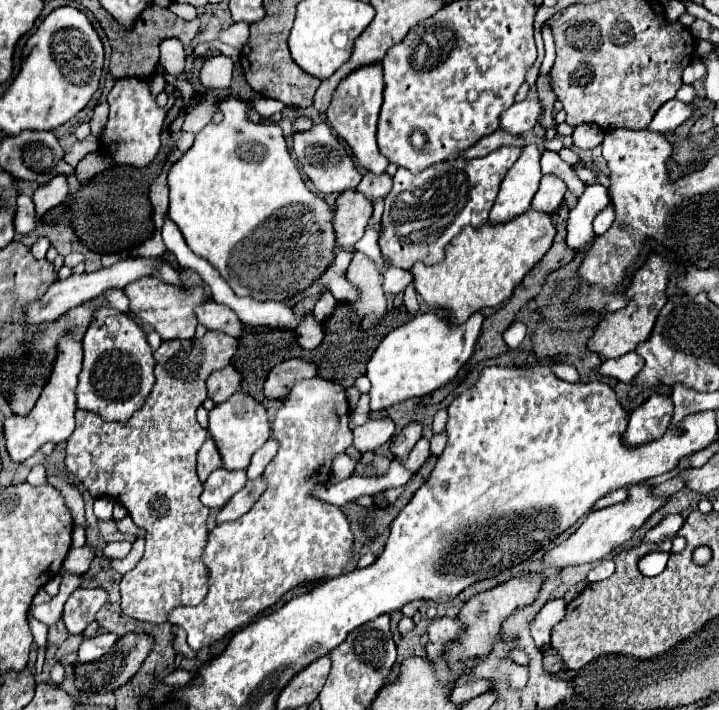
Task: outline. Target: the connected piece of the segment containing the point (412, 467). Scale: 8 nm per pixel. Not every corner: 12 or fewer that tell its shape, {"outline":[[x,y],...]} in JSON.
{"outline":[[428,439],[412,447],[408,459],[400,461],[404,469],[418,471],[430,457]]}

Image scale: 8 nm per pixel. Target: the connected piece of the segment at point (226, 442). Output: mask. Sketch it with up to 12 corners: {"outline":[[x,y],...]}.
{"outline":[[238,389],[208,413],[228,471],[268,441],[266,409]]}

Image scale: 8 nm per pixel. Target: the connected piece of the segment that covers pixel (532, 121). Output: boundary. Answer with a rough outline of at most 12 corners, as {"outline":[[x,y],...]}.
{"outline":[[538,99],[514,103],[500,115],[500,129],[522,135],[536,125]]}

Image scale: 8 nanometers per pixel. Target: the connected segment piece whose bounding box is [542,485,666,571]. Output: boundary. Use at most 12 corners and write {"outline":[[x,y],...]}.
{"outline":[[632,485],[624,503],[590,511],[544,567],[604,559],[666,503]]}

